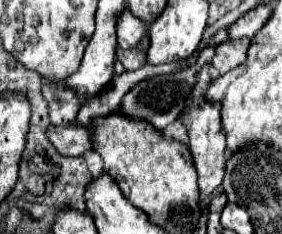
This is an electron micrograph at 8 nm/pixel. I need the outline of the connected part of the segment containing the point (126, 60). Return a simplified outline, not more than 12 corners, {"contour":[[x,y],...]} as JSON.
{"contour":[[144,39],[132,51],[118,51],[126,71],[146,65],[148,41]]}

